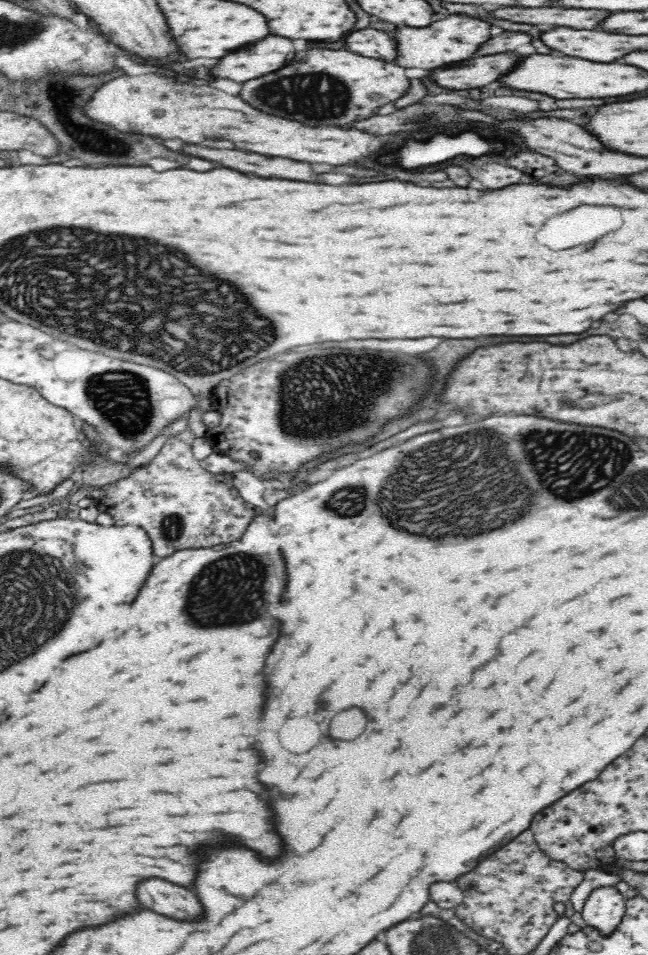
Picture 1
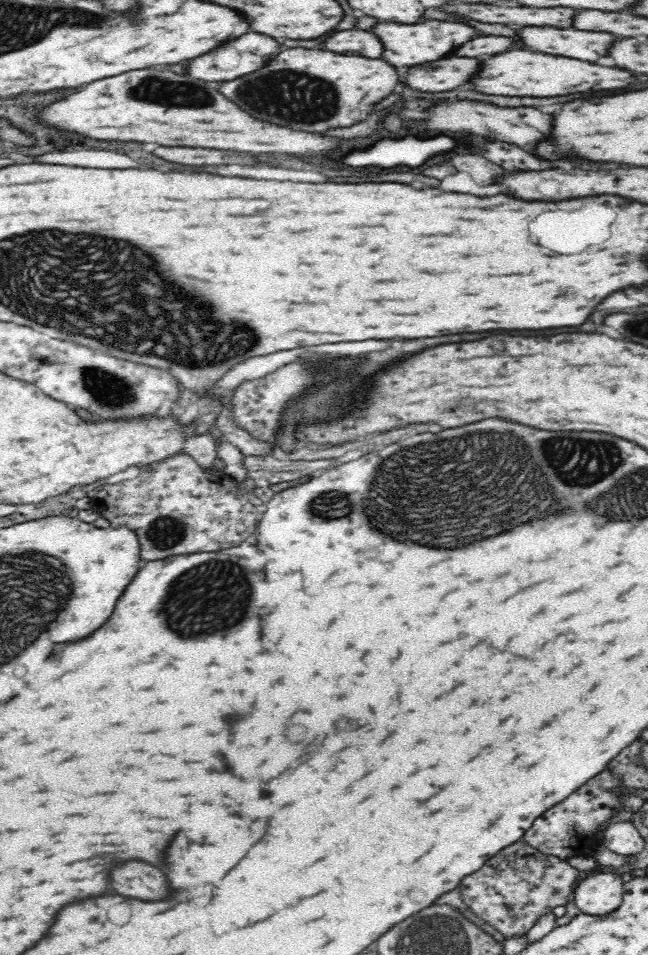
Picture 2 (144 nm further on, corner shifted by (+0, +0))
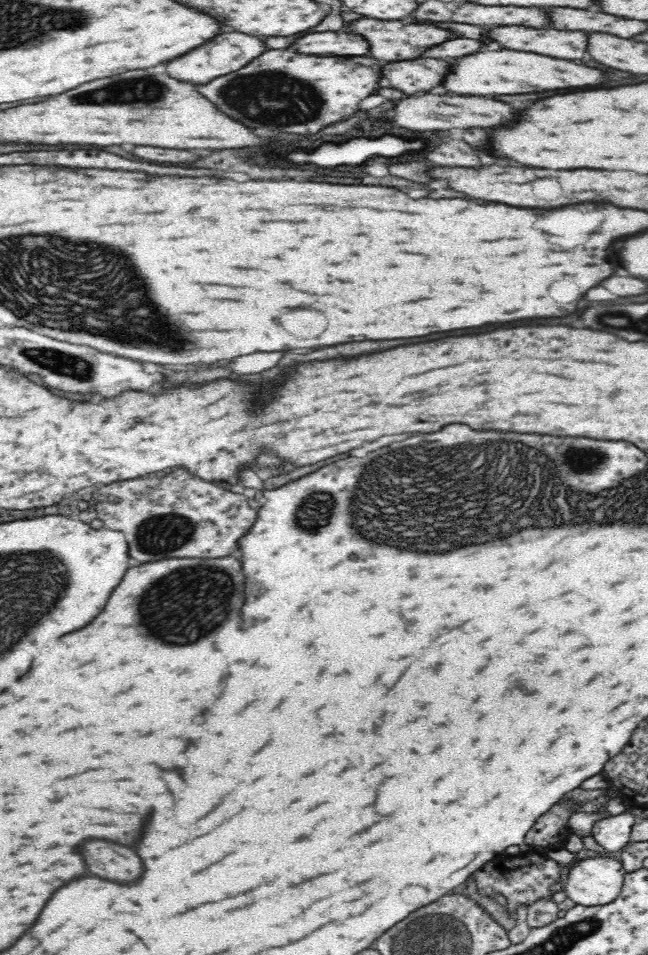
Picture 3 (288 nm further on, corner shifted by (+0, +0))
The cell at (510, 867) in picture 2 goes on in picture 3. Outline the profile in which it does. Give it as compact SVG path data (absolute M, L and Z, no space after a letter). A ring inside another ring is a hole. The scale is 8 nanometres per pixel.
M526 850L524 854L518 854L514 858L506 858L504 854L496 856L488 864L484 864L484 868L478 870L476 876L472 876L472 878L476 880L476 884L484 896L494 898L494 892L502 892L508 898L508 910L516 912L518 904L532 904L534 900L538 900L542 896L554 894L554 892L550 892L550 886L554 882L558 882L560 866L562 864L556 864L552 858L548 858L544 854Z

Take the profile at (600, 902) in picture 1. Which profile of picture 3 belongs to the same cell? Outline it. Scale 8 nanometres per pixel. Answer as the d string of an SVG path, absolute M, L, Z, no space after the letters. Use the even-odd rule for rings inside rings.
M596 856L594 858L584 858L584 860L574 860L574 864L570 864L568 868L568 878L566 878L566 894L568 898L572 898L576 902L576 906L604 906L610 904L614 898L618 898L618 894L622 892L624 886L624 878L626 878L626 870L624 864L620 862L620 858L612 858L612 856Z

